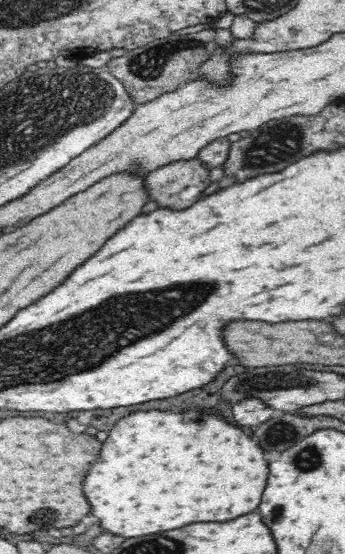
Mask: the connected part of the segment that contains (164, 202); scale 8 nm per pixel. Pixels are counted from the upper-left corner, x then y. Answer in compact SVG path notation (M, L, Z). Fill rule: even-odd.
M195 157L192 160L177 160L149 173L145 177L149 195L161 207L171 209L187 209L201 195L205 187L211 183L211 169L205 162ZM191 191L191 193L189 193Z

